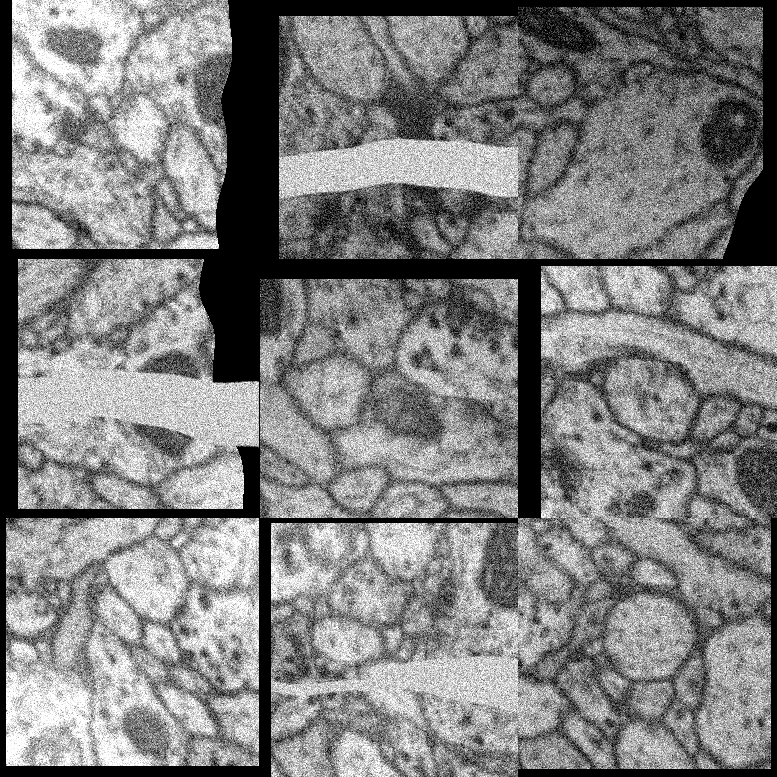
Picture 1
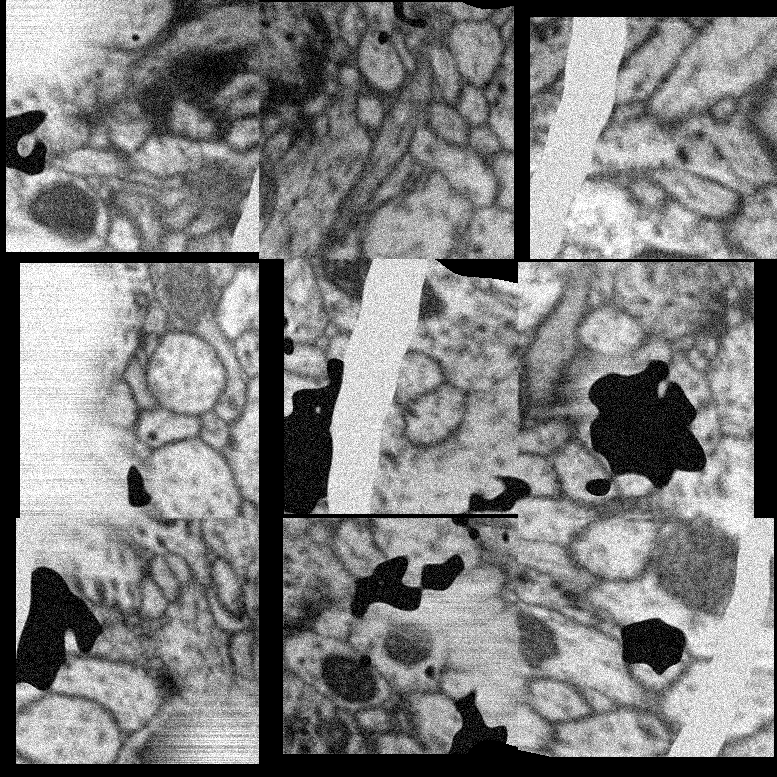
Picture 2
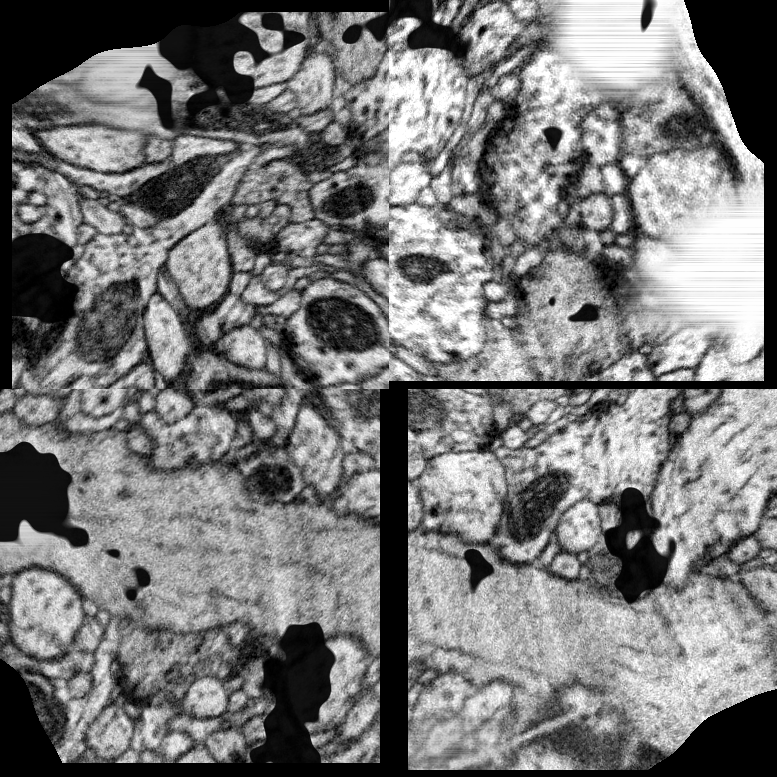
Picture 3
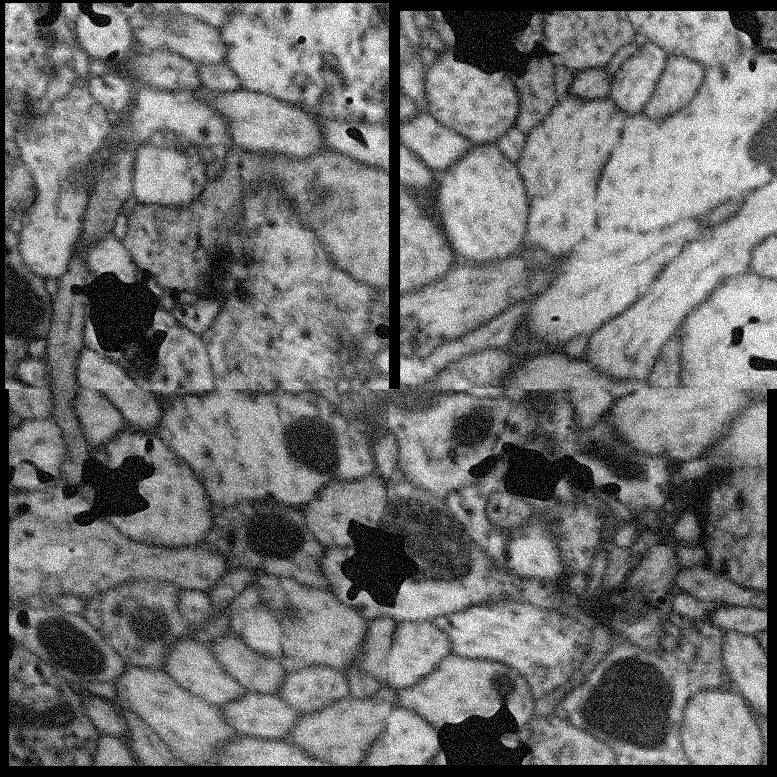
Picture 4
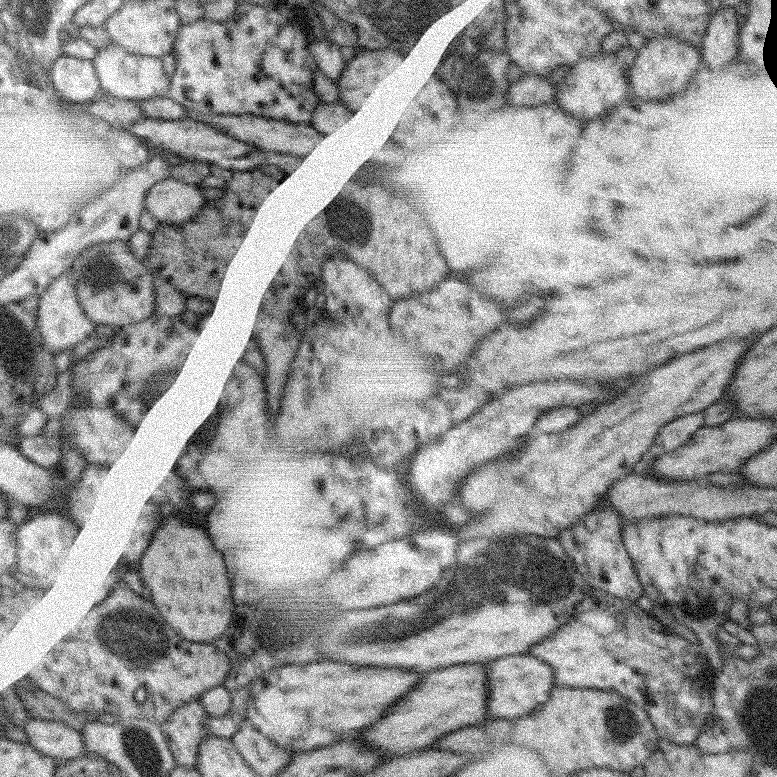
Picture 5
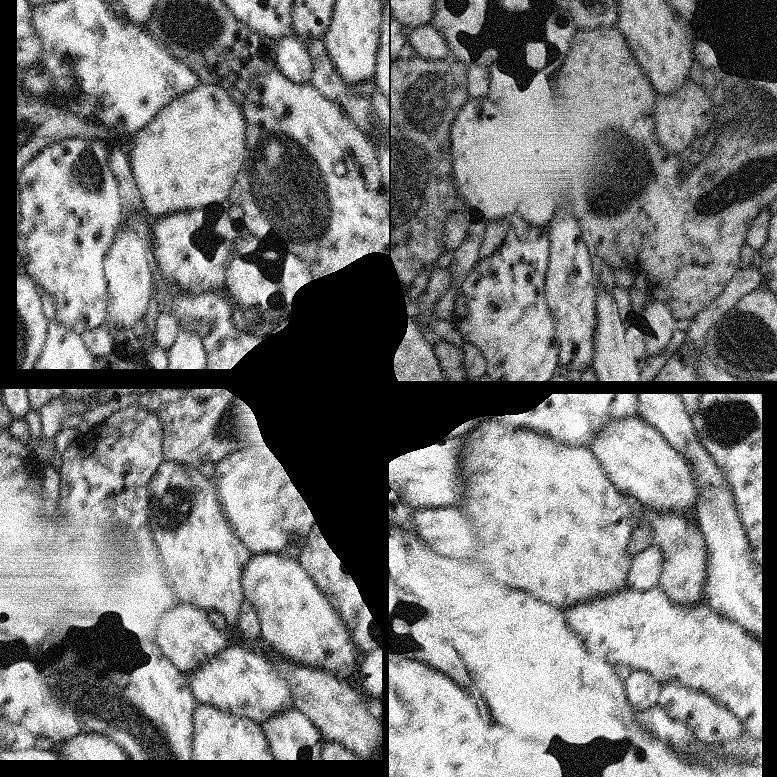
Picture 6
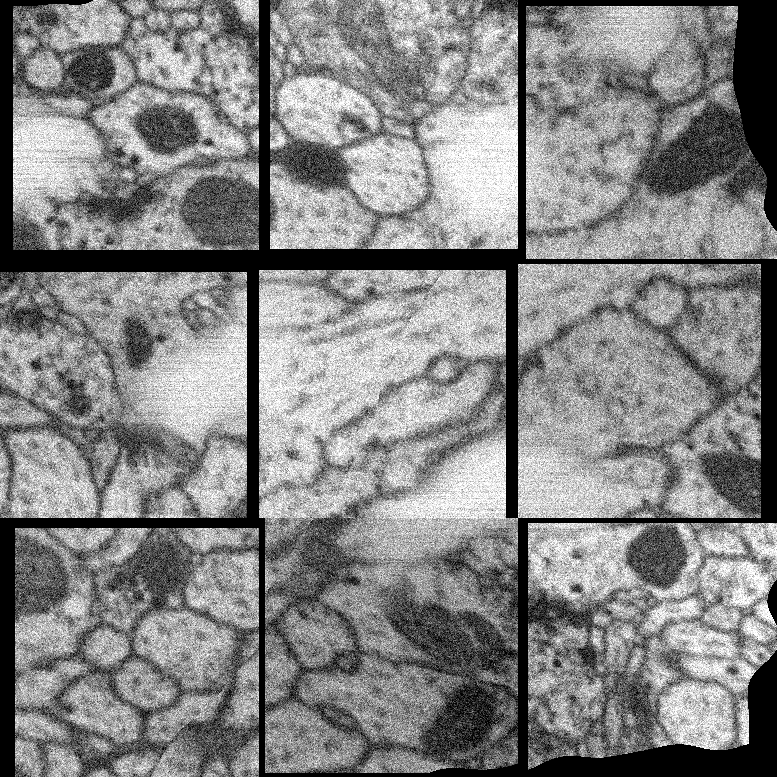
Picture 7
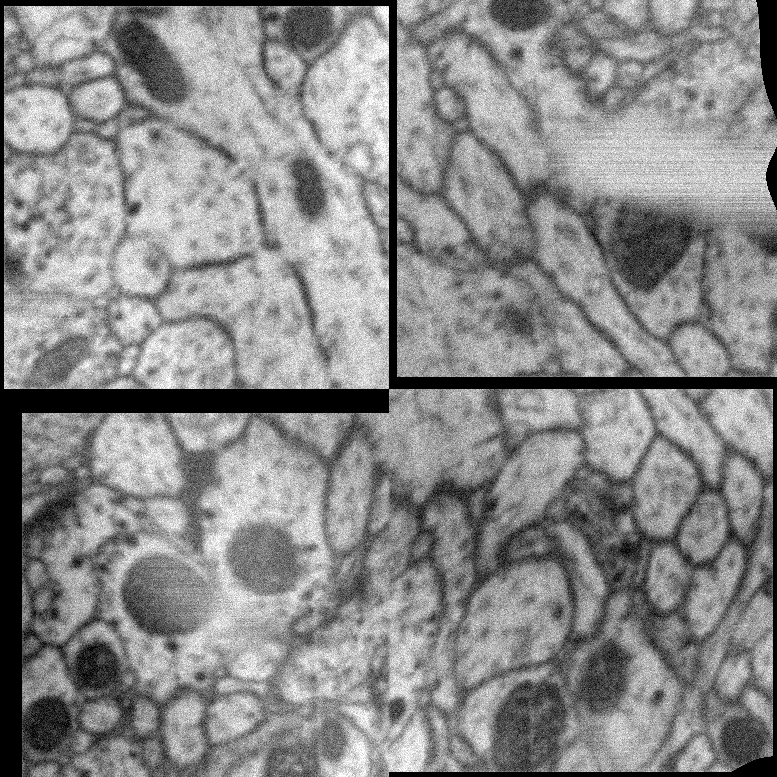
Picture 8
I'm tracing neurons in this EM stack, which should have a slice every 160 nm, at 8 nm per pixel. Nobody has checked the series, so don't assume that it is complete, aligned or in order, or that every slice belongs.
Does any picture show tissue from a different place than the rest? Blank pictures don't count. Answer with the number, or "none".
3

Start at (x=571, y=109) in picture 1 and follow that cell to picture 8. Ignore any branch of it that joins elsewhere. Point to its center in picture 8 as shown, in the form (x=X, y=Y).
(x=135, y=318)

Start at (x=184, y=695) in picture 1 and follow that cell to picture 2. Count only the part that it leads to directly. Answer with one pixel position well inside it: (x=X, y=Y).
(x=465, y=169)

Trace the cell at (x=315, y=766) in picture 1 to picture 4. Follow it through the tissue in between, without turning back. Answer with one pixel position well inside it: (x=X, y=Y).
(x=102, y=421)

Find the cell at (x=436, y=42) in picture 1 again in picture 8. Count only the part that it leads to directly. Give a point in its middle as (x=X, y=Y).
(x=185, y=367)

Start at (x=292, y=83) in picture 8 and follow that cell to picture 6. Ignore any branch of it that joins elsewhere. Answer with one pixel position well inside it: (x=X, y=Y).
(x=448, y=531)

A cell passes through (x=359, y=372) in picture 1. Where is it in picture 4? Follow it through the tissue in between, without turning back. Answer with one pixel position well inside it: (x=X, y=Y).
(x=349, y=513)

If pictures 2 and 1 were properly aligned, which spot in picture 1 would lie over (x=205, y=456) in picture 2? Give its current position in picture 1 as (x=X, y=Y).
(x=659, y=729)

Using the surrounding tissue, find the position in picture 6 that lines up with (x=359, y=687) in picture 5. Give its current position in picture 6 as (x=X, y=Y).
(x=202, y=726)

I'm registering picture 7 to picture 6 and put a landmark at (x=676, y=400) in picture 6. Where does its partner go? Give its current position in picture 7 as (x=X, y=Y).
(x=702, y=536)

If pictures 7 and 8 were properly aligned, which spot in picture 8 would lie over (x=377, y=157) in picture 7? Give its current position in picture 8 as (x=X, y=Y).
(x=171, y=369)

